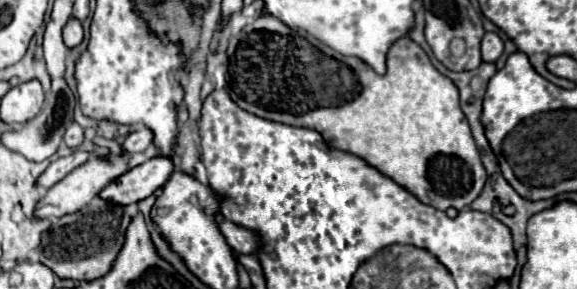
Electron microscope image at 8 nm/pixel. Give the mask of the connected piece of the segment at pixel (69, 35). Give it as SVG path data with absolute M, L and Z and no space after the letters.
M71 19L71 21L65 25L65 29L63 29L63 41L65 41L65 45L67 45L69 49L77 47L77 45L83 41L83 27L81 27L81 23L79 23L77 19Z

